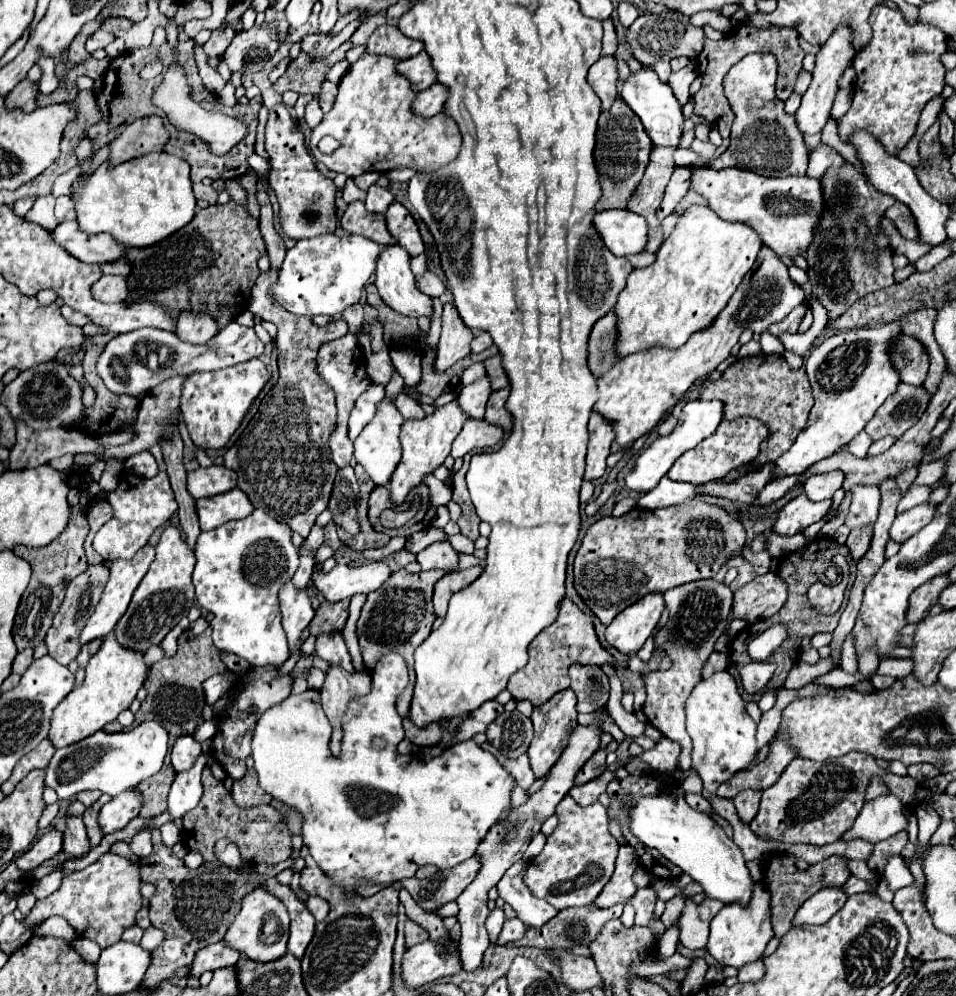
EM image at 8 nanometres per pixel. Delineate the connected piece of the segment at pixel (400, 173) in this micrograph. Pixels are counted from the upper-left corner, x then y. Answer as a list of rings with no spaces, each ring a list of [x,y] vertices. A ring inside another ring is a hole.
[[[396,167],[388,171],[390,181],[408,181],[412,179],[412,175],[416,175],[416,167]]]

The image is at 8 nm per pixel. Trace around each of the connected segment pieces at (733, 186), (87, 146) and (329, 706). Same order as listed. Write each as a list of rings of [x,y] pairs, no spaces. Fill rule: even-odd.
[[[708,167],[692,169],[692,189],[698,191],[710,209],[726,219],[750,225],[760,239],[778,255],[802,255],[812,243],[814,223],[824,211],[820,181],[810,177],[762,177],[740,167],[714,171]]]
[[[84,137],[84,139],[78,143],[78,147],[76,147],[74,155],[76,155],[76,159],[78,159],[80,163],[82,163],[82,161],[86,161],[86,159],[92,155],[92,141]]]
[[[330,665],[328,671],[326,671],[326,681],[320,689],[320,695],[322,695],[322,707],[326,711],[326,717],[330,719],[330,725],[332,725],[332,737],[330,737],[330,751],[332,755],[338,755],[340,753],[340,743],[342,743],[342,715],[348,707],[348,701],[352,697],[360,697],[360,695],[366,695],[370,691],[370,673],[368,671],[352,671],[348,673],[346,669],[338,667],[338,665]]]

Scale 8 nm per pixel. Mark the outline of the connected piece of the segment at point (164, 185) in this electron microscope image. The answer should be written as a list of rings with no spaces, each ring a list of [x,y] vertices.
[[[150,153],[108,169],[102,163],[90,177],[82,175],[74,185],[78,225],[88,233],[110,233],[126,247],[150,247],[192,221],[196,199],[192,193],[190,165],[168,153]]]

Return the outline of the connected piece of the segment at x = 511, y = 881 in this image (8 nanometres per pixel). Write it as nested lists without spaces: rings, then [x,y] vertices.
[[[514,863],[504,877],[498,881],[498,895],[516,911],[518,919],[526,923],[526,927],[542,927],[548,919],[552,919],[558,909],[548,901],[534,897],[528,887],[522,883],[522,875],[526,871],[526,863]]]

